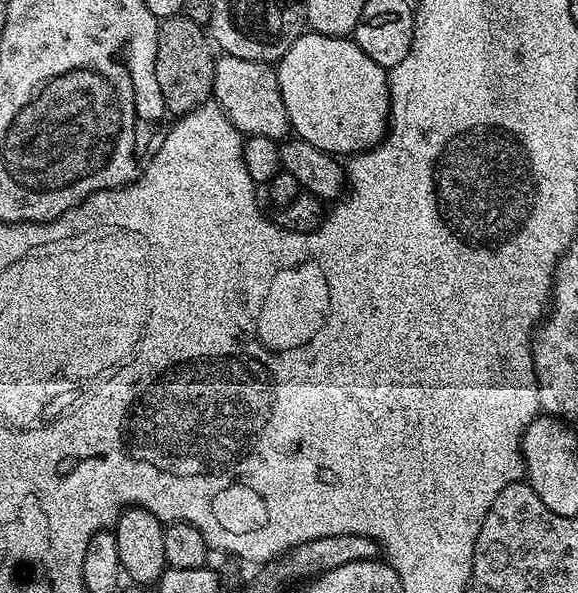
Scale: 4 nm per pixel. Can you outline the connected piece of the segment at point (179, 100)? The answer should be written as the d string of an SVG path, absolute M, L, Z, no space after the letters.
M165 16L159 20L159 33L157 34L157 86L161 86L163 95L163 104L167 107L168 113L172 117L178 118L186 116L194 108L208 103L212 99L213 89L215 87L215 57L216 49L213 47L213 41L205 31L204 25L190 20L188 16Z

